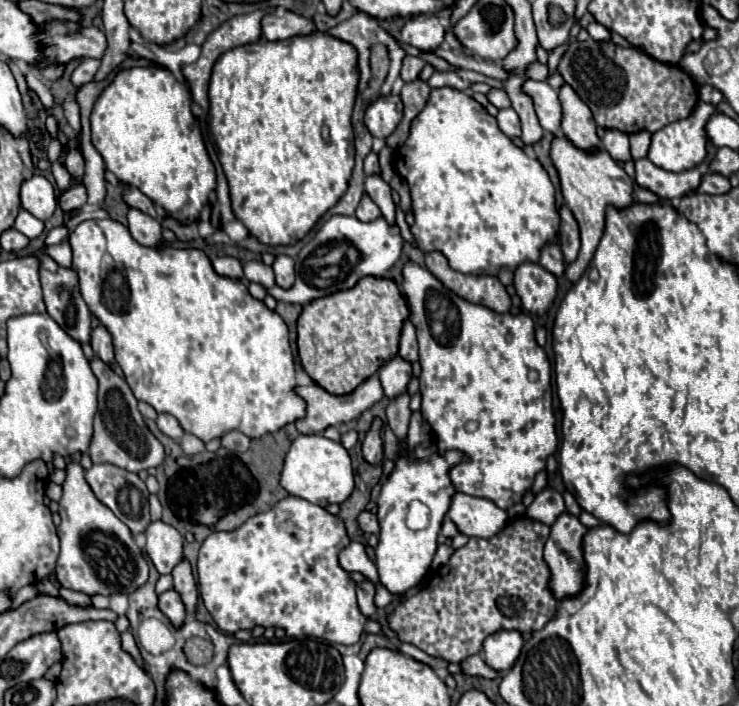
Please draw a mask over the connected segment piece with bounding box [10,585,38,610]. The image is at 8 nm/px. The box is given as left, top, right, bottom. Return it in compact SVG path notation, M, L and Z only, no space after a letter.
M28 585L24 588L21 588L14 597L10 610L16 609L24 602L34 598L37 594L38 592L35 585Z

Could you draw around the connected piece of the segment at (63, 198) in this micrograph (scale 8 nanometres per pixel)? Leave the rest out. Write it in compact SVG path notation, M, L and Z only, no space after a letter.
M72 178L72 184L68 190L60 192L58 196L58 206L62 208L62 212L72 212L72 210L80 210L88 200L88 194L86 194L86 188L84 184L78 184L74 178Z

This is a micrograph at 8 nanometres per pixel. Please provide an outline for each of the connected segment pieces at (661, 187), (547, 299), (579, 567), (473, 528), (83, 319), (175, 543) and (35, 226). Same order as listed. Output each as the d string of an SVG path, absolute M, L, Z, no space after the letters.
M640 158L636 162L636 184L652 190L660 198L676 198L676 196L696 192L698 182L702 178L702 170L706 168L708 168L708 162L704 160L696 168L674 174L654 166L648 158Z
M522 264L514 272L514 288L522 306L532 314L544 314L558 292L556 276L538 264Z
M566 512L560 514L558 520L552 524L550 538L544 546L544 562L550 570L548 590L552 592L556 602L578 596L586 586L586 562L584 562L584 550L582 550L582 538L586 532L588 532L588 528L582 526L576 516L570 516Z
M454 492L446 516L462 534L476 538L492 538L508 522L506 510L498 508L494 502L462 492Z
M42 254L40 256L40 280L42 280L42 290L44 290L44 304L46 304L46 312L50 314L50 318L68 334L72 336L76 342L84 344L90 342L90 332L92 332L92 316L90 310L78 290L78 278L74 274L74 270L70 268L62 268L58 266L50 256Z
M152 522L146 530L146 540L146 552L160 574L170 574L174 566L184 560L184 538L174 526L164 522Z
M20 210L14 228L16 228L18 232L22 232L24 236L28 236L28 238L36 238L36 236L42 234L42 230L44 230L44 222L38 220L38 218L34 218L30 212Z

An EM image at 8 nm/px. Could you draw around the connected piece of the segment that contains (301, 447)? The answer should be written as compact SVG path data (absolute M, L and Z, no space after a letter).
M320 434L318 436L298 436L286 454L280 484L282 488L288 490L288 494L304 498L318 506L342 504L354 490L352 460L346 448L334 440L328 440Z

